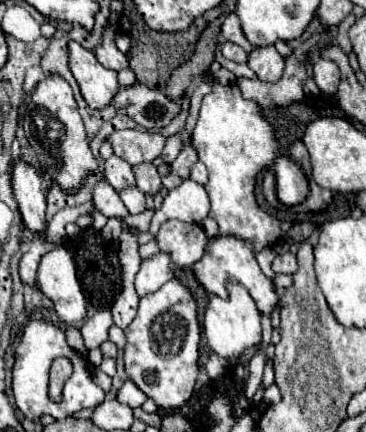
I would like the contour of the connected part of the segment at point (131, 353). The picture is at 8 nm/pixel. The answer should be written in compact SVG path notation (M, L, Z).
M173 278L161 290L139 298L137 316L125 328L125 336L127 344L123 348L123 362L127 378L155 400L161 410L175 410L189 400L199 370L201 328L197 320L197 302L187 286Z

